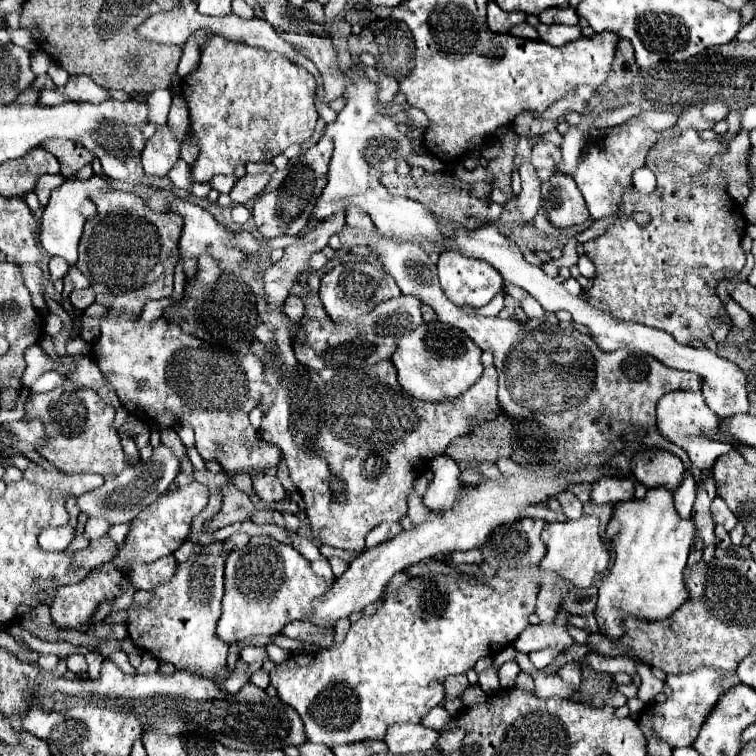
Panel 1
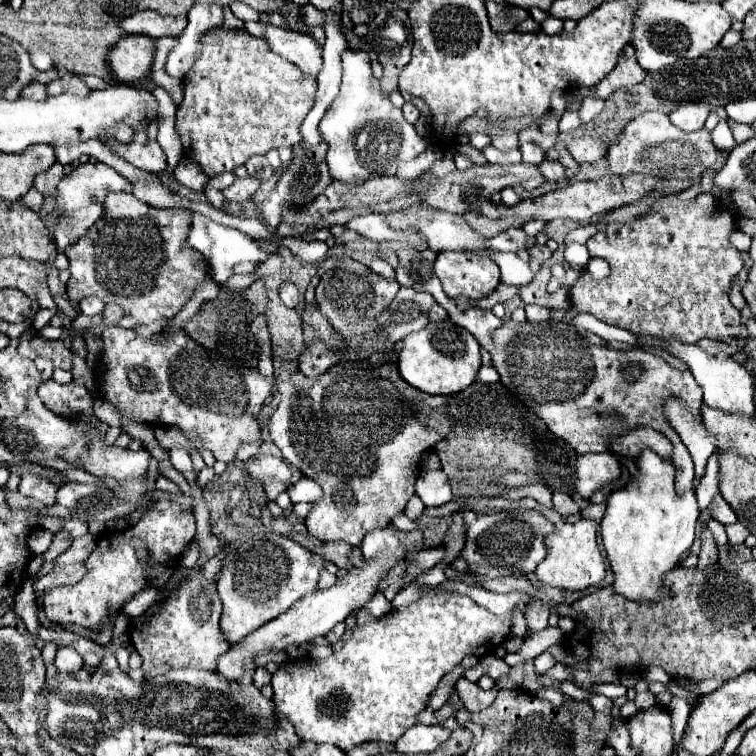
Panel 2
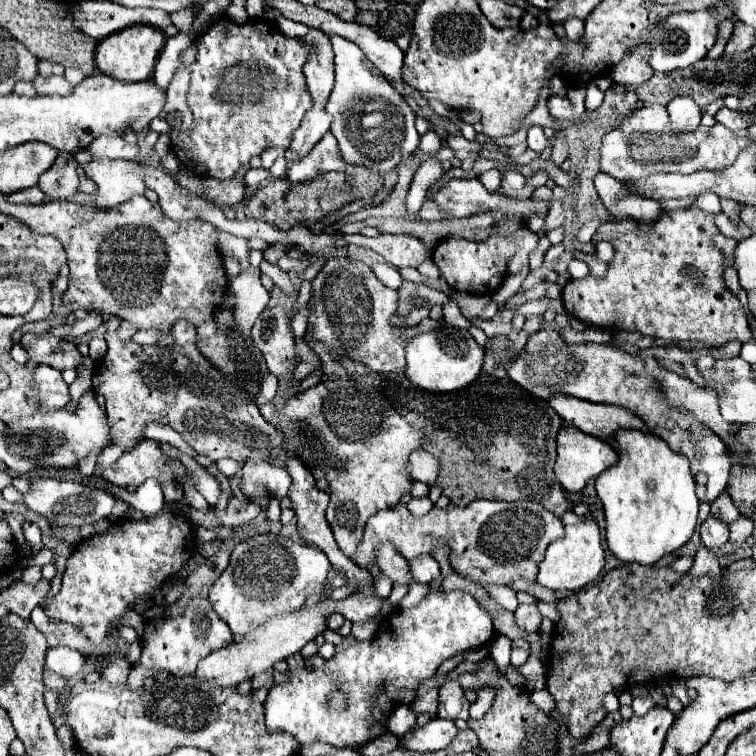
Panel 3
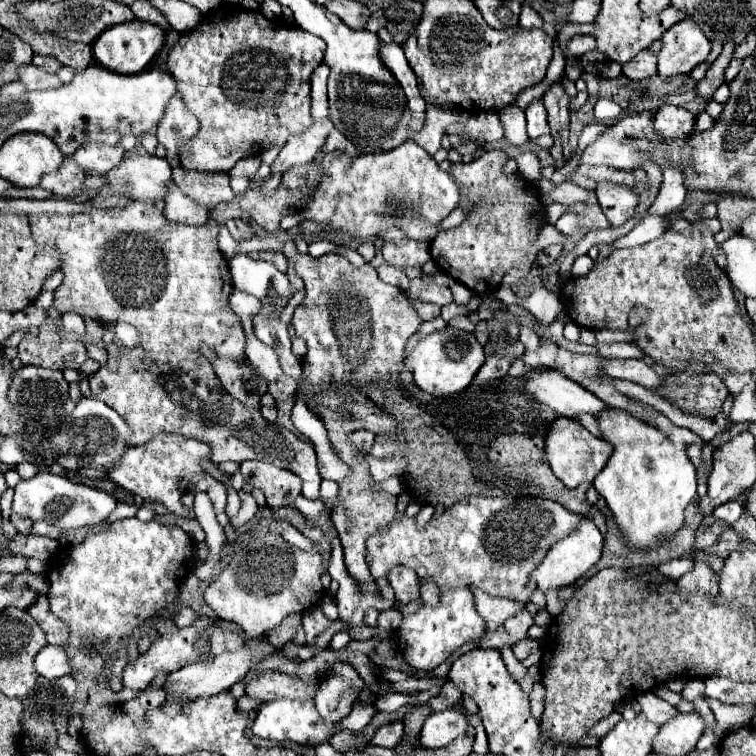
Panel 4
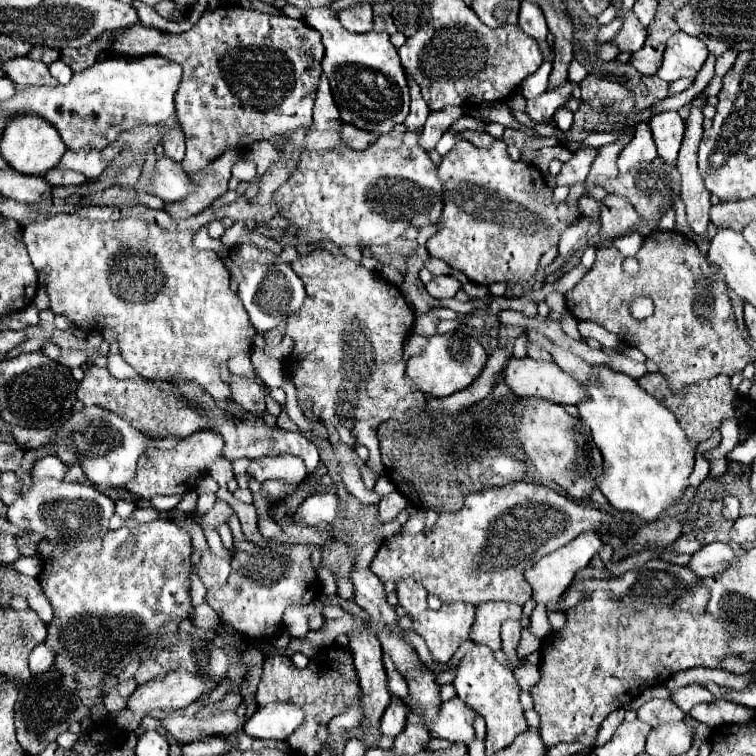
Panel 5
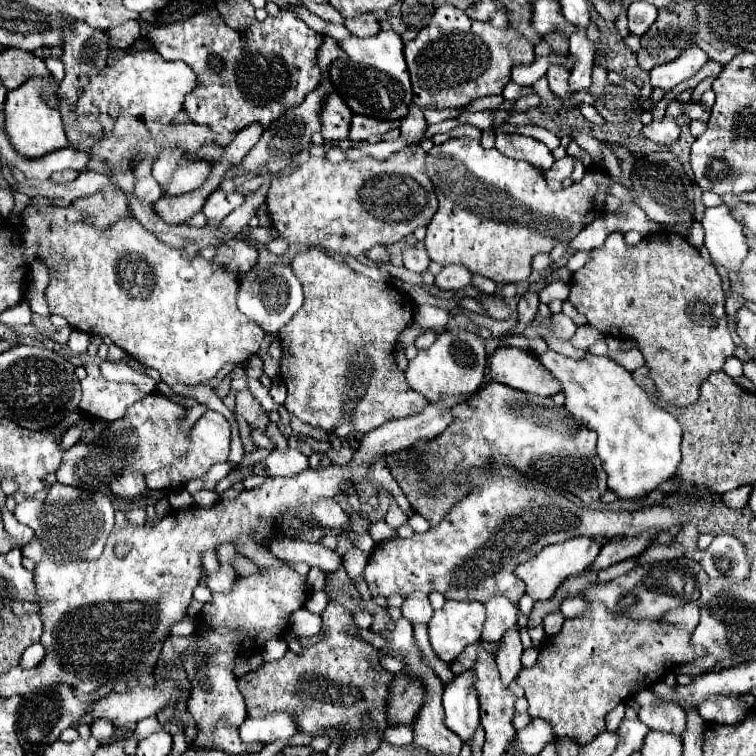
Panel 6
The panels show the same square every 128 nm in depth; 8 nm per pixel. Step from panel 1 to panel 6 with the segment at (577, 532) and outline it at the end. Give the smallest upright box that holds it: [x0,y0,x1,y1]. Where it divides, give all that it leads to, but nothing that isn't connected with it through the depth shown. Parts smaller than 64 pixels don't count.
[514,536,600,600]

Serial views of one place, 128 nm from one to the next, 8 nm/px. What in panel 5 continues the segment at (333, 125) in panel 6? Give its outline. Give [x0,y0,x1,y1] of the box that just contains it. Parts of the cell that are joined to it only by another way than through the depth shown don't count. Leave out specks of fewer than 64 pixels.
[314,74,340,128]

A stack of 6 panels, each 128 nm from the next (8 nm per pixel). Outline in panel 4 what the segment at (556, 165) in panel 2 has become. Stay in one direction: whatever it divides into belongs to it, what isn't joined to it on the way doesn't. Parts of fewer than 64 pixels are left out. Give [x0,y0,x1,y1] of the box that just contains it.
[544,82,570,142]

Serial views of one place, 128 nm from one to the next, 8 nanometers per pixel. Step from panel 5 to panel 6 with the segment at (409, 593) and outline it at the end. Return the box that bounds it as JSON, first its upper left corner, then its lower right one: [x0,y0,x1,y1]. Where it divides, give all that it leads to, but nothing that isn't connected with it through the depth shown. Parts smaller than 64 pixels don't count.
[402,592,432,624]

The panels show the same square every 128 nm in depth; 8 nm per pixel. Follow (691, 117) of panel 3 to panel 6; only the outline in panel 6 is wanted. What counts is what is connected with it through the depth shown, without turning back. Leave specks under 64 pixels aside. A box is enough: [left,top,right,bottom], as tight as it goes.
[642,116,680,146]

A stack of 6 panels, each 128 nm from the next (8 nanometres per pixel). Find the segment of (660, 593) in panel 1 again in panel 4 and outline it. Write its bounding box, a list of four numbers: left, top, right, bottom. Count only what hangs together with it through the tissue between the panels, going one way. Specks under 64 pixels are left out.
[594,406,704,550]

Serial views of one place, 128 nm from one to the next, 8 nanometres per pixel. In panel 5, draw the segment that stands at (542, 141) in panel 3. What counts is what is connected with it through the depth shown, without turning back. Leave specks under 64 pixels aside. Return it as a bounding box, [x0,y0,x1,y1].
[526,82,570,124]

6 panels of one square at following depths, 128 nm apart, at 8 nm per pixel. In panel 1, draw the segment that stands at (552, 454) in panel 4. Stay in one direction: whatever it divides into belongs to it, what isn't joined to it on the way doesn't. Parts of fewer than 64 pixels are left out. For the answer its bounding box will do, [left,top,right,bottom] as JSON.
[592,478,634,504]

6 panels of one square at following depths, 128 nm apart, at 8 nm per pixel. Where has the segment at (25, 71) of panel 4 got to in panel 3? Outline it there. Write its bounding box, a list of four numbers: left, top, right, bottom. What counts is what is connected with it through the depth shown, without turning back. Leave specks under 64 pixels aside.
[32,76,74,96]

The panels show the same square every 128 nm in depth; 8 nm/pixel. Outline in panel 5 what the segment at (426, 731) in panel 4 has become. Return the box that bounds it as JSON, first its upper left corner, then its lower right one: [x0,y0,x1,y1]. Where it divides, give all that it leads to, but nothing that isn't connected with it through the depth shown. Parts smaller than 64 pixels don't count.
[428,696,474,744]

